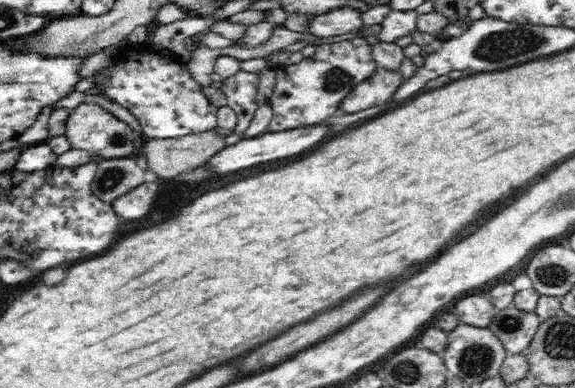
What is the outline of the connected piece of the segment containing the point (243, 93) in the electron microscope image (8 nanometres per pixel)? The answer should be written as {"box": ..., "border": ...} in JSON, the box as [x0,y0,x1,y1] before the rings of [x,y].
{"box":[220,72,260,134],"border":[[[236,72],[231,78],[223,80],[220,89],[227,97],[227,105],[235,111],[238,118],[234,132],[243,134],[255,116],[258,105],[255,101],[260,74],[255,72]]]}

